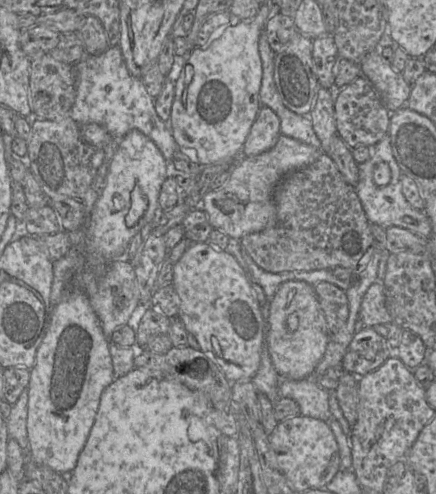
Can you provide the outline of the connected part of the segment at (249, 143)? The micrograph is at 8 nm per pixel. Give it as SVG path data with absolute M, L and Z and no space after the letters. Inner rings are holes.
M262 105L245 140L241 155L251 157L270 150L277 143L280 134L278 115L271 108Z

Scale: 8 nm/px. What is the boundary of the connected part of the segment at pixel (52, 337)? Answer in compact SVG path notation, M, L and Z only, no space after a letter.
M79 289L67 292L52 311L27 387L28 458L35 463L58 473L75 469L95 423L102 394L114 381L108 339L88 296Z

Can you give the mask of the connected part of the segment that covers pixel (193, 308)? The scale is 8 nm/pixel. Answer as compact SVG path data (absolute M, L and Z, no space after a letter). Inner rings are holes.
M191 242L174 264L172 285L180 298L177 317L183 322L186 330L195 336L201 351L219 366L231 383L252 380L260 367L263 320L253 288L235 257L227 250L218 250L209 242Z

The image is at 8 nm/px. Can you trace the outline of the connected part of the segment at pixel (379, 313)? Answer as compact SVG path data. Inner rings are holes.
M376 282L369 287L362 300L358 319L362 321L365 327L374 327L379 324L390 325L393 323L386 307L383 284Z

